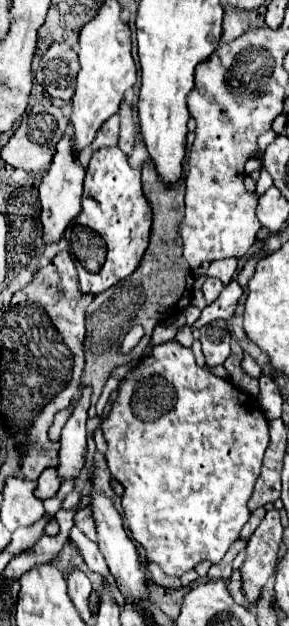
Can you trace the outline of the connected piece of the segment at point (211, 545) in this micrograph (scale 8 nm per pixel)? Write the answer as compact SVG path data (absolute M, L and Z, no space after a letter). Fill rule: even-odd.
M164 342L154 346L152 354L120 382L112 410L100 428L108 442L110 474L124 486L122 510L128 530L144 548L146 560L156 562L168 576L182 576L202 560L220 562L248 522L246 502L270 442L268 422L256 398L246 398L228 380L200 368L190 348Z

